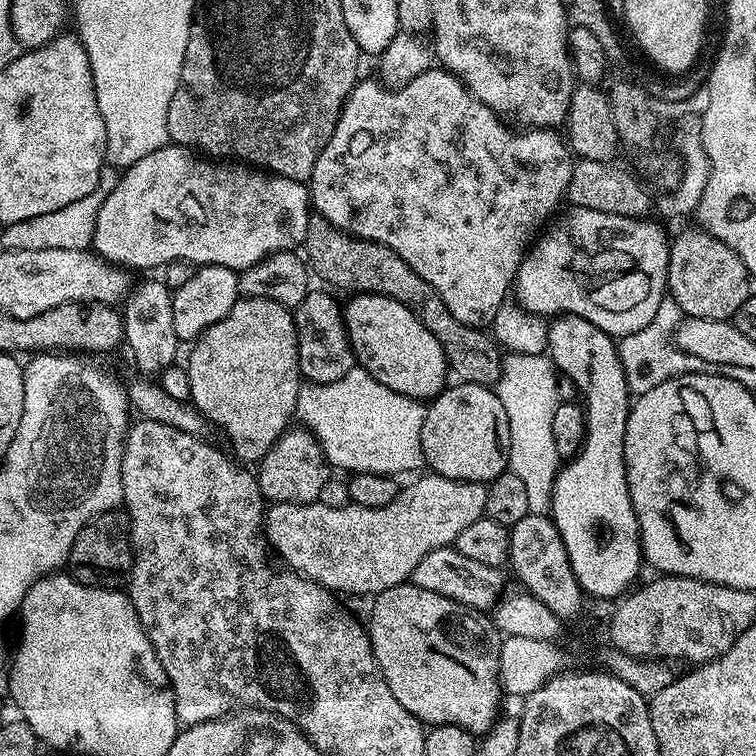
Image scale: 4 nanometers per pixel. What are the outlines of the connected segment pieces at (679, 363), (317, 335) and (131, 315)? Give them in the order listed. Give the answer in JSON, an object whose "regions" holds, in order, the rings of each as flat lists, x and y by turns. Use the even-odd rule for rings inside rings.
{"regions":[[[666,298,658,306,654,318,650,318,650,322,642,326,642,330,634,330,634,334,619,337,620,361,628,379,628,391,633,397,646,394,646,390,654,390,654,386,662,386,662,382,687,372,721,375,722,369,714,362,706,362,706,358,694,358,694,354,686,354,676,345,676,331,681,319,680,308,671,298]],[[309,290,306,298,302,298,302,302,294,309,300,374,310,384,338,382,338,378,342,378,356,364,356,355,348,345,341,301,336,301,331,296,333,293,328,292]],[[163,279,144,280,129,291,122,304,124,317,124,344,132,347,132,356,141,368,141,373,159,373,174,364,177,359,178,341,174,334,174,310,172,309,172,292]]]}

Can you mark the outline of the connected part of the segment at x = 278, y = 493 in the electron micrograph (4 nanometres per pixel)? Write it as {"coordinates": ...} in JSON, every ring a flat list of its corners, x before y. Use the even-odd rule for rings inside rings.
{"coordinates":[[303,426,289,427,276,439,274,446,258,461,254,475,260,493,269,505,315,504,322,494,322,486,330,479,329,462,315,436]]}

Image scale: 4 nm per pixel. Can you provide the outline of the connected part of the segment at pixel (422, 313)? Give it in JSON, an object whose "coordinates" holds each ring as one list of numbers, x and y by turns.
{"coordinates":[[313,215,308,221,308,236,304,239,302,252,311,271,315,275,317,272,326,283,333,284,328,285,333,289,341,288,344,294,378,294,402,302,402,306,406,306,406,310,438,338,438,346,442,346,448,359,449,373,456,376,457,381,492,386,499,380,502,352,493,337,487,331,458,322,458,318,446,310,446,302,438,298,438,290,434,290,426,278,418,278,418,274,414,274,414,270,410,270,410,266,406,266,406,262,385,244,361,240,338,230,321,216]]}

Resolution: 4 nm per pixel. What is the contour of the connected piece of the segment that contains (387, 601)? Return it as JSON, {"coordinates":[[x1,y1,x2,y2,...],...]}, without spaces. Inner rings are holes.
{"coordinates":[[405,582,394,586,390,590,382,590,371,601,372,613,366,619,368,630,368,640,372,643,374,658,380,667,382,678,386,686,390,686,390,694,398,698,398,702,410,713,415,716,421,724,425,726,435,726,437,724,453,724,459,728,465,728,467,732,473,734,487,734,496,724,502,712,502,689,500,687,500,645,502,634,496,629,491,615,485,614,481,609,471,608,465,604,454,602,450,598,442,598,442,594,434,594,431,590,422,590,418,585]]}

